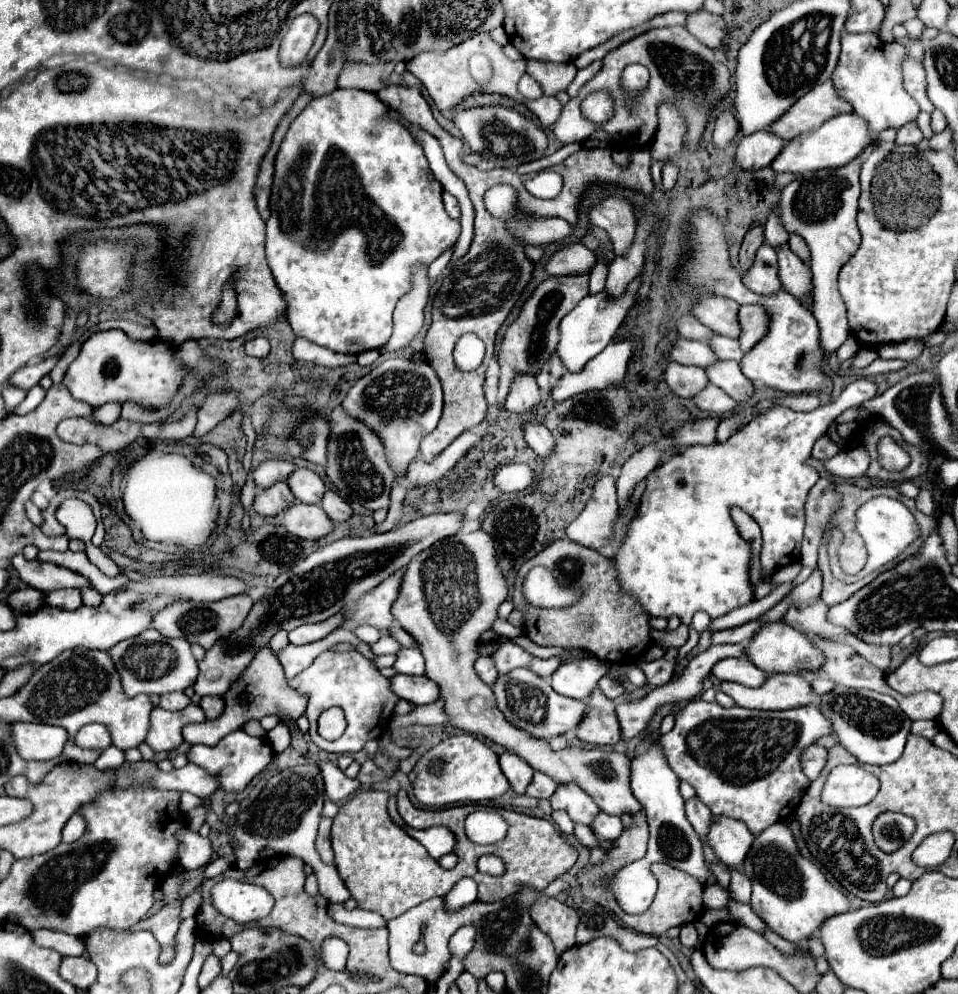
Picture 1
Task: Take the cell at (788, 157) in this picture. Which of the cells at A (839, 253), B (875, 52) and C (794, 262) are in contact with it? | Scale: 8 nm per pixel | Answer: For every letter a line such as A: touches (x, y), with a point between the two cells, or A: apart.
A: touches (832, 168)
B: touches (865, 121)
C: apart

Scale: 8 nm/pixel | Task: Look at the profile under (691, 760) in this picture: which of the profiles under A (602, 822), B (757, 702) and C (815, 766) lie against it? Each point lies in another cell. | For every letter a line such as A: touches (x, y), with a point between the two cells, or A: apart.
A: apart
B: touches (775, 710)
C: touches (800, 763)

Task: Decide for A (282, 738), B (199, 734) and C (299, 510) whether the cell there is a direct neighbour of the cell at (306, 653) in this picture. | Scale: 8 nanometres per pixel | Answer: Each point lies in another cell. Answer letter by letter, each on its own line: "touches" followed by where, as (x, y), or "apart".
A: apart
B: touches (282, 667)
C: apart

